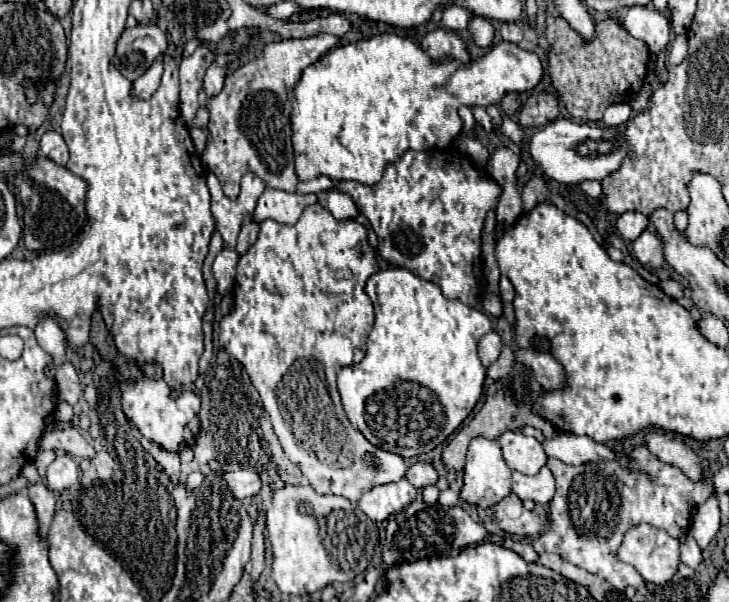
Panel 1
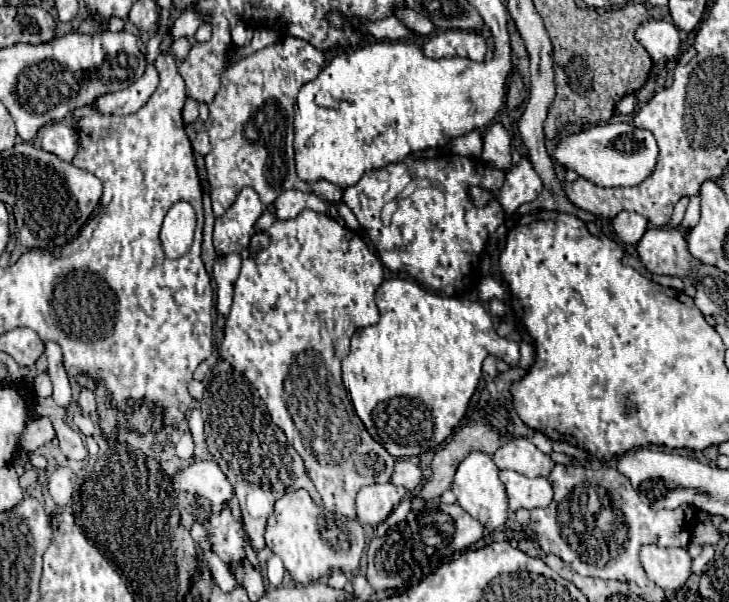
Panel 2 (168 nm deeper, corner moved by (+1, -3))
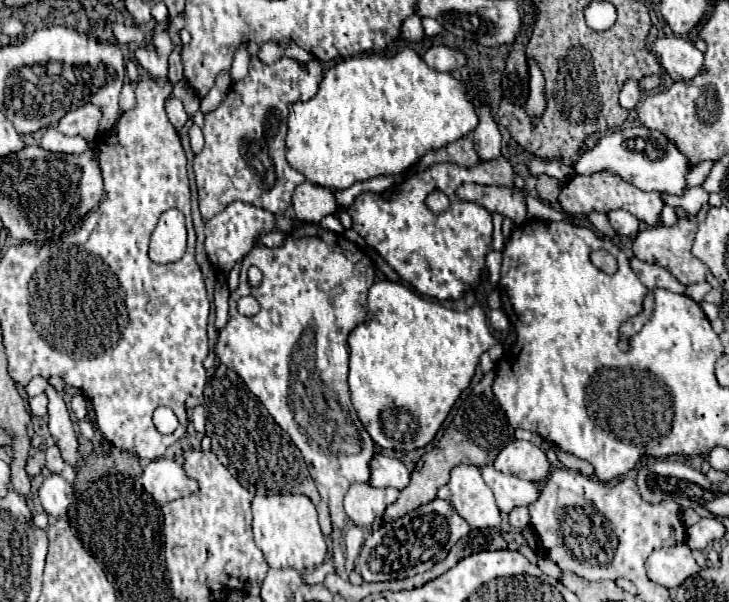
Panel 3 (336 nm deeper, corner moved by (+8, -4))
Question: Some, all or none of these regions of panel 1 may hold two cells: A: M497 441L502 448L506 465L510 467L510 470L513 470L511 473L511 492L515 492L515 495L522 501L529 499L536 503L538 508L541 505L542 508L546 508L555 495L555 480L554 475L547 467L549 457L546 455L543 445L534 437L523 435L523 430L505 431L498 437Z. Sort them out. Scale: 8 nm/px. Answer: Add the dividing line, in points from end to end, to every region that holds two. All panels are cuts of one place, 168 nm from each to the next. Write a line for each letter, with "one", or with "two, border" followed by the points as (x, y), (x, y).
A: two, border (546, 466), (537, 473), (530, 475), (517, 470), (513, 471)

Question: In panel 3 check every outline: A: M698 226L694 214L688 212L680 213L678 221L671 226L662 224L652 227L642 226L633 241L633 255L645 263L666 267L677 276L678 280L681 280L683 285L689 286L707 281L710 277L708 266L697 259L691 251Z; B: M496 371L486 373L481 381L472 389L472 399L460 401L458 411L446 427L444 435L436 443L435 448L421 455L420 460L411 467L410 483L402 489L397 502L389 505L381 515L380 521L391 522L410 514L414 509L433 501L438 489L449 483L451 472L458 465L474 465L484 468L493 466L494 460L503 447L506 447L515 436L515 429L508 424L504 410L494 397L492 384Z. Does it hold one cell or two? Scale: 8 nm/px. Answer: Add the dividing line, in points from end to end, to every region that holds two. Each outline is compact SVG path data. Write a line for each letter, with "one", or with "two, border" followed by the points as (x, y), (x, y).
A: one
B: one

